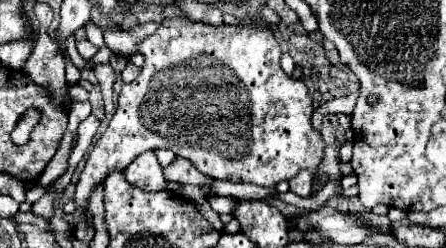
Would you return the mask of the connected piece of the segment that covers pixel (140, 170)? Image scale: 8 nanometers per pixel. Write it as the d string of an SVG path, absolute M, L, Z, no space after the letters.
M146 152L140 154L126 170L124 170L124 178L142 190L148 192L160 192L166 190L166 178L162 174L162 166L156 160L154 152Z

